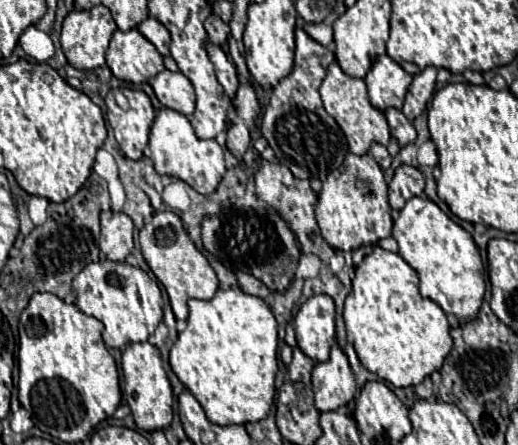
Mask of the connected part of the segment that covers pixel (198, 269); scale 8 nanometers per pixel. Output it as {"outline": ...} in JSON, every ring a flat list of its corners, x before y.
{"outline":[[170,210,156,212,150,222,146,222,140,230,140,246,142,254,150,266,150,270,156,274,156,278,164,284,174,316,178,320,188,318,188,298,202,298,210,300,218,288,216,272,212,270,206,256,194,246,190,236,184,230,182,218]]}

